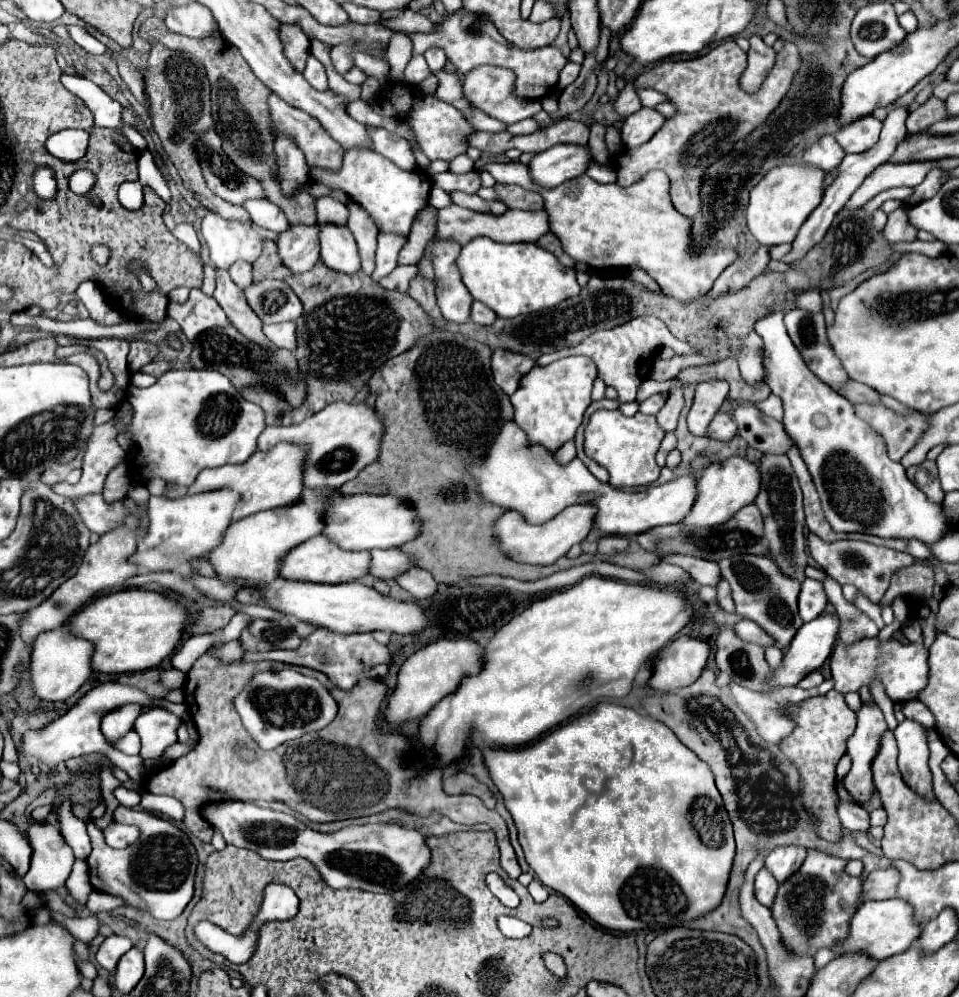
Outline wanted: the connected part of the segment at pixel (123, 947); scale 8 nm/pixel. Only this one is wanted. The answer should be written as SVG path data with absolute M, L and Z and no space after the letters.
M109 936L109 938L105 938L105 942L99 946L99 950L97 950L97 954L95 954L95 960L97 960L97 964L99 964L103 970L107 970L109 974L113 974L115 968L117 968L119 958L121 958L131 946L133 946L133 944L131 944L129 938Z

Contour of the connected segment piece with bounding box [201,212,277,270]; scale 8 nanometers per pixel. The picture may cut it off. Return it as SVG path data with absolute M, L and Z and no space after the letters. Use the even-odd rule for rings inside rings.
M209 212L203 218L201 234L209 246L213 266L225 268L225 270L239 260L245 260L245 262L257 260L265 238L277 240L275 232L269 232L255 224L225 220L215 212Z

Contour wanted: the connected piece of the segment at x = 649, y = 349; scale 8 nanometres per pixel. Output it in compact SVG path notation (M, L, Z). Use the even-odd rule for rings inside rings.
M637 316L617 328L611 328L611 330L599 330L599 332L593 332L591 336L587 336L581 344L573 346L573 348L561 348L557 352L551 352L551 354L543 354L541 358L537 358L537 364L545 366L545 364L551 364L559 358L565 358L565 356L575 356L575 354L581 354L581 356L587 356L591 358L595 364L597 364L597 376L613 386L617 390L617 398L614 400L602 399L600 401L593 401L584 413L583 421L577 430L577 436L575 436L575 444L577 444L577 458L582 460L588 470L601 482L607 483L609 481L609 473L605 468L597 464L595 461L587 457L584 452L584 431L589 416L593 414L597 409L614 410L618 409L621 404L625 402L633 402L635 400L635 394L637 394L637 388L639 384L645 380L647 376L647 370L651 368L653 360L655 360L655 354L659 352L661 346L669 346L675 350L675 354L695 354L695 350L677 340L669 330L667 326L657 318L657 316ZM641 366L645 372L641 372Z

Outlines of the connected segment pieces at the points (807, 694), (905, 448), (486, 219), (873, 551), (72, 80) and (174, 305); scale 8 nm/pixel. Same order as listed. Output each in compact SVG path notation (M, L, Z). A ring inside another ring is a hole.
M825 680L821 686L817 688L811 688L811 690L801 690L799 686L787 686L787 688L777 688L769 694L761 694L761 692L753 692L753 690L747 690L747 688L741 688L737 684L731 682L731 696L733 700L737 702L737 706L753 720L753 724L757 726L757 732L759 736L763 736L767 742L775 742L779 744L789 732L793 732L795 728L795 722L787 716L785 712L785 706L783 704L799 704L803 702L805 698L811 698L811 696L821 696L823 692L829 692L833 688L833 680Z
M857 404L855 412L883 436L889 458L897 462L903 458L903 454L907 454L913 448L917 438L927 428L927 414L921 412L899 416L883 404Z
M451 206L445 210L437 210L435 216L435 236L433 242L439 240L453 240L461 246L467 244L467 240L473 240L477 236L489 236L497 242L537 242L543 234L549 232L547 226L547 212L537 210L537 212L523 212L523 210L507 210L503 216L493 216L493 214L479 214L461 206Z
M809 534L809 552L811 558L823 568L823 572L831 578L835 578L839 584L853 584L857 590L861 590L871 602L879 602L885 594L885 590L889 588L891 576L901 570L907 568L911 564L919 564L919 560L915 560L913 556L905 554L905 552L897 552L885 546L875 546L869 542L859 542L859 540L839 540L839 542L823 542L819 536Z
M63 74L61 82L69 92L73 92L77 98L81 98L85 102L85 106L93 112L95 126L113 128L113 130L121 132L123 136L127 136L127 140L135 148L147 148L145 138L135 128L131 128L123 122L121 104L115 102L111 96L107 96L95 82L87 80L83 76L69 76L69 74Z
M193 288L187 302L171 302L167 308L167 316L173 318L189 342L193 342L201 332L209 328L223 328L225 324L231 324L225 316L223 308L217 304L215 298L205 296L201 290Z

